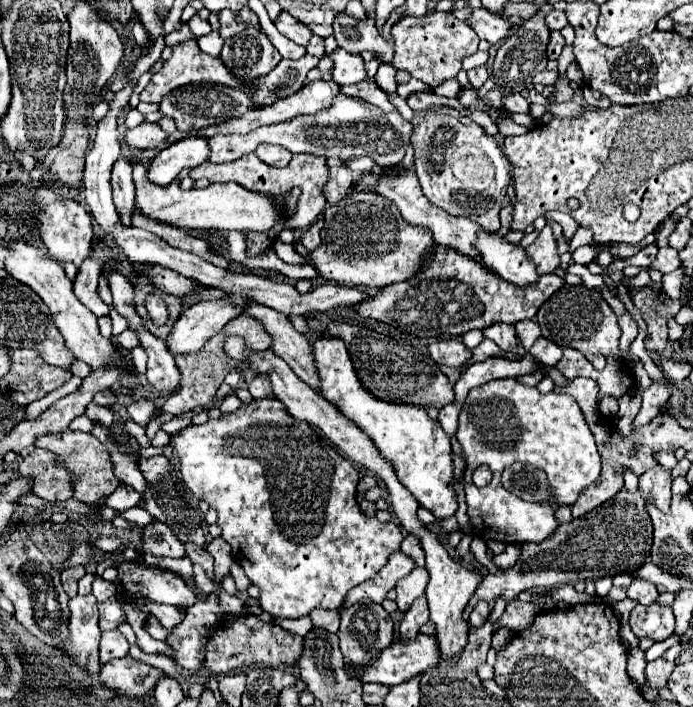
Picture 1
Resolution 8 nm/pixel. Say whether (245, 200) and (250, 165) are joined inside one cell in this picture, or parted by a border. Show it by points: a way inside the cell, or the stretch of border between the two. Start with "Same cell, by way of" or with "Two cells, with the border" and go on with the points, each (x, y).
Two cells, with the border (211, 184), (234, 181), (247, 189), (263, 192), (265, 195), (272, 195), (276, 198), (282, 198), (286, 194)

